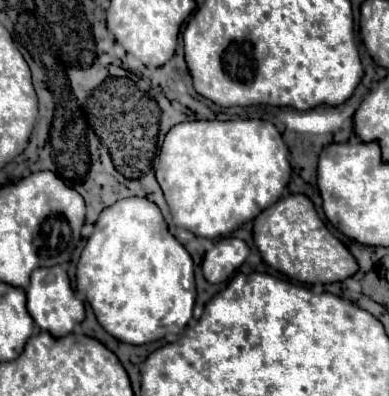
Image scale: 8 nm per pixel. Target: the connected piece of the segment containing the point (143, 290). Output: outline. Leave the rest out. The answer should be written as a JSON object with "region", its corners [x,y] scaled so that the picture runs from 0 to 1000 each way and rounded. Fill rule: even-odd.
{"region":[[[368,497],[311,503],[265,528],[198,669],[198,730],[234,765],[260,826],[337,871],[409,856],[414,831],[470,831],[506,745],[491,644],[434,588],[409,523]]]}

